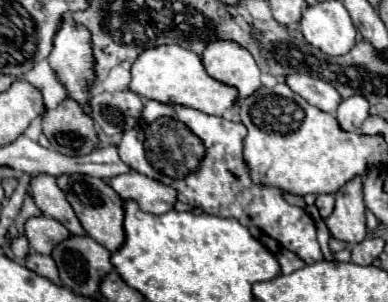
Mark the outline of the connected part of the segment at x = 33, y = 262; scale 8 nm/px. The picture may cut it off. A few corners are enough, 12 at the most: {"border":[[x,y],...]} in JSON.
{"border":[[32,253],[26,267],[34,273],[60,283],[52,257]]}

